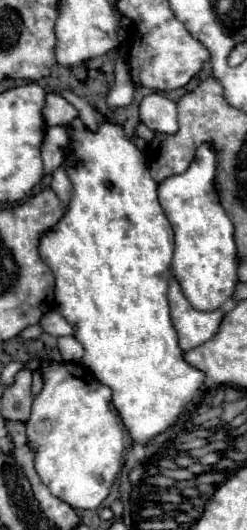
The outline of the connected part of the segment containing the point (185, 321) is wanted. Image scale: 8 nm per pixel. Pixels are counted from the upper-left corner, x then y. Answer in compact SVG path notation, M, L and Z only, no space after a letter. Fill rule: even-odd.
M170 279L168 303L170 303L172 325L178 333L178 345L184 353L206 343L208 339L212 339L216 335L224 313L222 311L202 313L202 311L192 309L192 305L182 295L176 279Z

